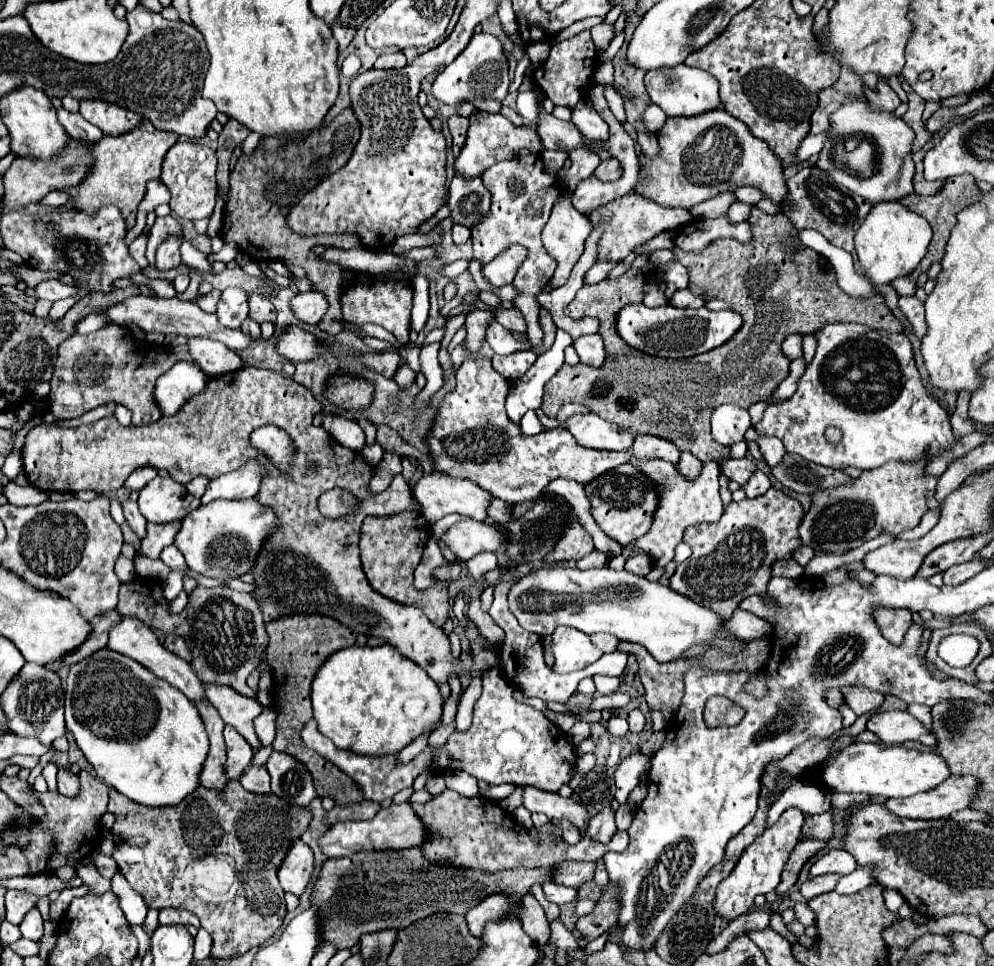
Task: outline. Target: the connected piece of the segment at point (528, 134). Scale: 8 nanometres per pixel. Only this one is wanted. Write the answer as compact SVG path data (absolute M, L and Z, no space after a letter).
M473 112L469 116L469 120L471 120L471 126L469 126L469 132L467 132L465 146L463 146L461 154L457 156L457 160L453 164L453 168L459 176L465 176L465 178L481 176L493 164L517 156L517 152L521 148L527 148L531 154L541 154L543 152L541 138L529 126L515 126L513 122L509 122L501 114L489 114L489 112Z

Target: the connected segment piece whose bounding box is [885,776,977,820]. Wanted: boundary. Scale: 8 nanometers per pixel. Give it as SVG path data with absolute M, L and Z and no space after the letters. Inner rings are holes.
M949 776L937 788L921 792L911 798L887 800L885 808L895 812L895 816L929 820L929 818L949 818L951 812L967 808L975 796L977 780L973 776Z

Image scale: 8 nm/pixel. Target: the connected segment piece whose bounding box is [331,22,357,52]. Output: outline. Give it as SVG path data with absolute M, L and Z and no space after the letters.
M335 22L335 24L331 26L331 30L333 30L335 40L339 42L339 52L343 52L343 50L351 44L351 40L353 40L353 36L355 36L355 32L357 32L357 28L341 26L341 22Z

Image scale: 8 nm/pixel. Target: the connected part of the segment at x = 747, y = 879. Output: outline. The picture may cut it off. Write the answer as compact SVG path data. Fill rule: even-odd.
M787 808L771 828L767 828L759 838L755 838L755 842L751 846L745 848L741 860L737 862L737 866L733 868L729 878L725 878L717 886L715 910L719 916L733 920L733 918L737 918L737 916L741 916L753 908L753 900L757 894L773 892L773 888L781 880L779 878L781 870L783 870L793 846L797 844L797 840L801 836L803 820L805 820L805 814L799 808Z

